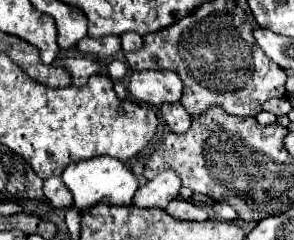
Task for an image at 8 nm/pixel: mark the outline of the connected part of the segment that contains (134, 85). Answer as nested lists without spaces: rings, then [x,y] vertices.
[[[140,70],[140,72],[132,72],[128,90],[130,90],[130,94],[132,94],[138,102],[162,106],[164,102],[170,102],[170,104],[180,102],[184,84],[182,84],[182,80],[180,80],[172,70]]]

